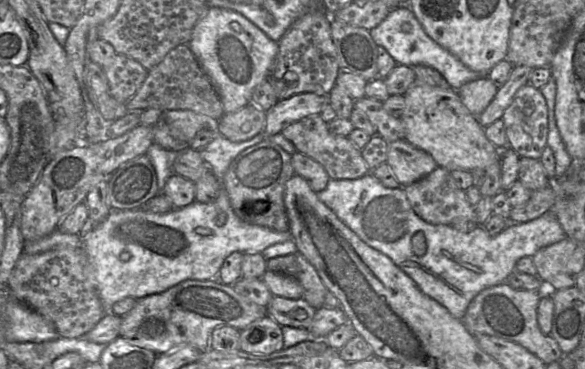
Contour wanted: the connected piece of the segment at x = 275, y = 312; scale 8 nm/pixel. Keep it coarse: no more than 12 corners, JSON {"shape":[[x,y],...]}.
{"shape":[[273,296],[266,307],[281,326],[308,329],[316,310],[304,298]]}

